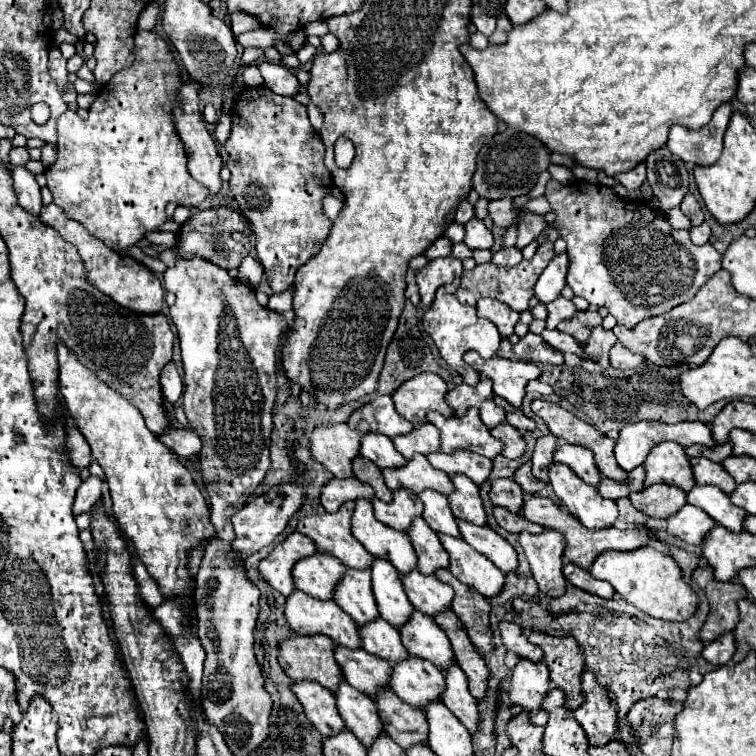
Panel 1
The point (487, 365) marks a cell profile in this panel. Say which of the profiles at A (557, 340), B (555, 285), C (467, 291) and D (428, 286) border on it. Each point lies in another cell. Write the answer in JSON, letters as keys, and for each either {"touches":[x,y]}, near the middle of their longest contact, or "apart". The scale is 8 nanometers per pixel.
{"A":"apart","B":"apart","C":"apart","D":"apart"}

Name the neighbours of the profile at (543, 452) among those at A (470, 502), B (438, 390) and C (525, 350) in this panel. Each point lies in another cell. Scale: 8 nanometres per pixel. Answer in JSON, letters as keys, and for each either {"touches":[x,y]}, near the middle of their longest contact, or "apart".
{"A":"apart","B":"apart","C":"apart"}

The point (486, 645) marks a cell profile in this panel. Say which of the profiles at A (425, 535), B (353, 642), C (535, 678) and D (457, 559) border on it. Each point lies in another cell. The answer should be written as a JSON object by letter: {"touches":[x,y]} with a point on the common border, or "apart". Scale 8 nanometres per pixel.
{"A":{"touches":[441,568]},"B":"apart","C":"apart","D":{"touches":[468,585]}}

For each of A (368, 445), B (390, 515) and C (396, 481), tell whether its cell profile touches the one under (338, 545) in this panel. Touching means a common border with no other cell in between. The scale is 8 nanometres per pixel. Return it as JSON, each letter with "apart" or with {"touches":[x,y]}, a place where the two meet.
{"A":"apart","B":"apart","C":"apart"}

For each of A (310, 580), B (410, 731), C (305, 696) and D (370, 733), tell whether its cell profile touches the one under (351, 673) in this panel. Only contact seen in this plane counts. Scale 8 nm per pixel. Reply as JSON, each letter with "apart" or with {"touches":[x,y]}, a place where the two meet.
{"A":"apart","B":{"touches":[379,690]},"C":"apart","D":{"touches":[358,690]}}

